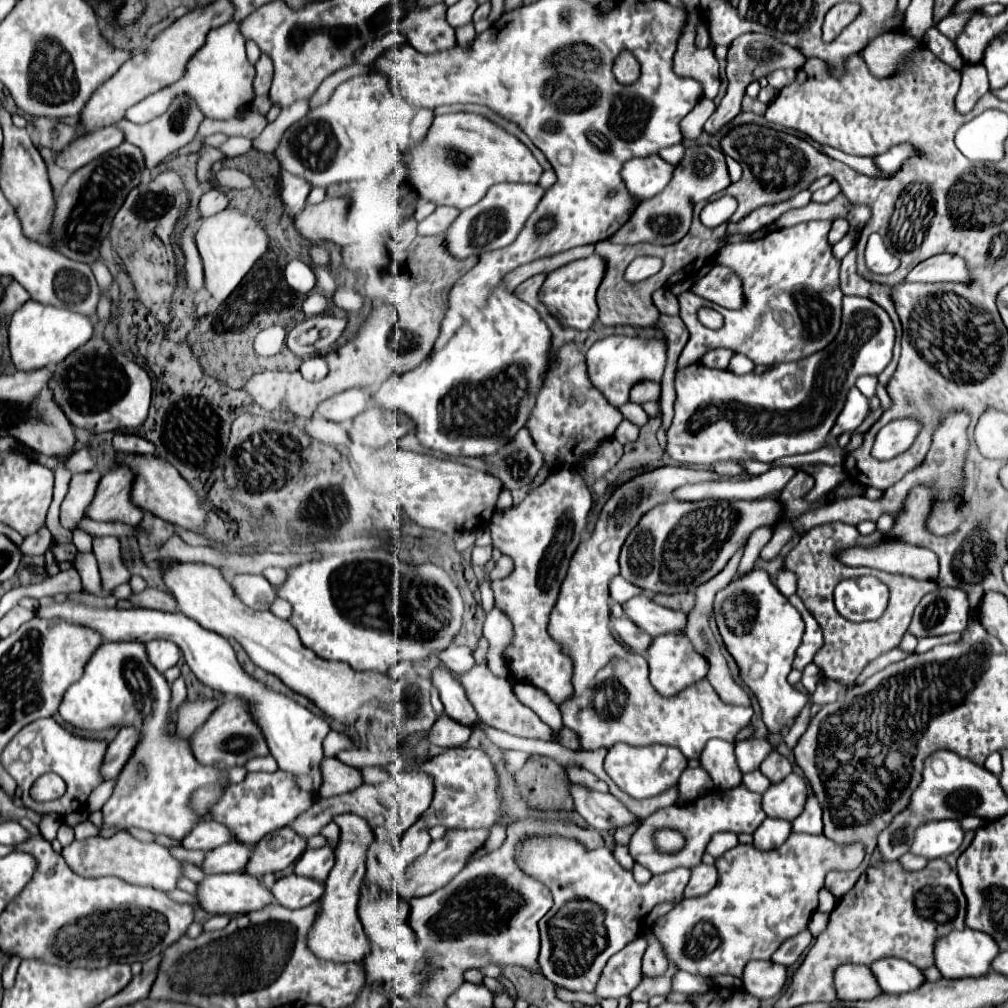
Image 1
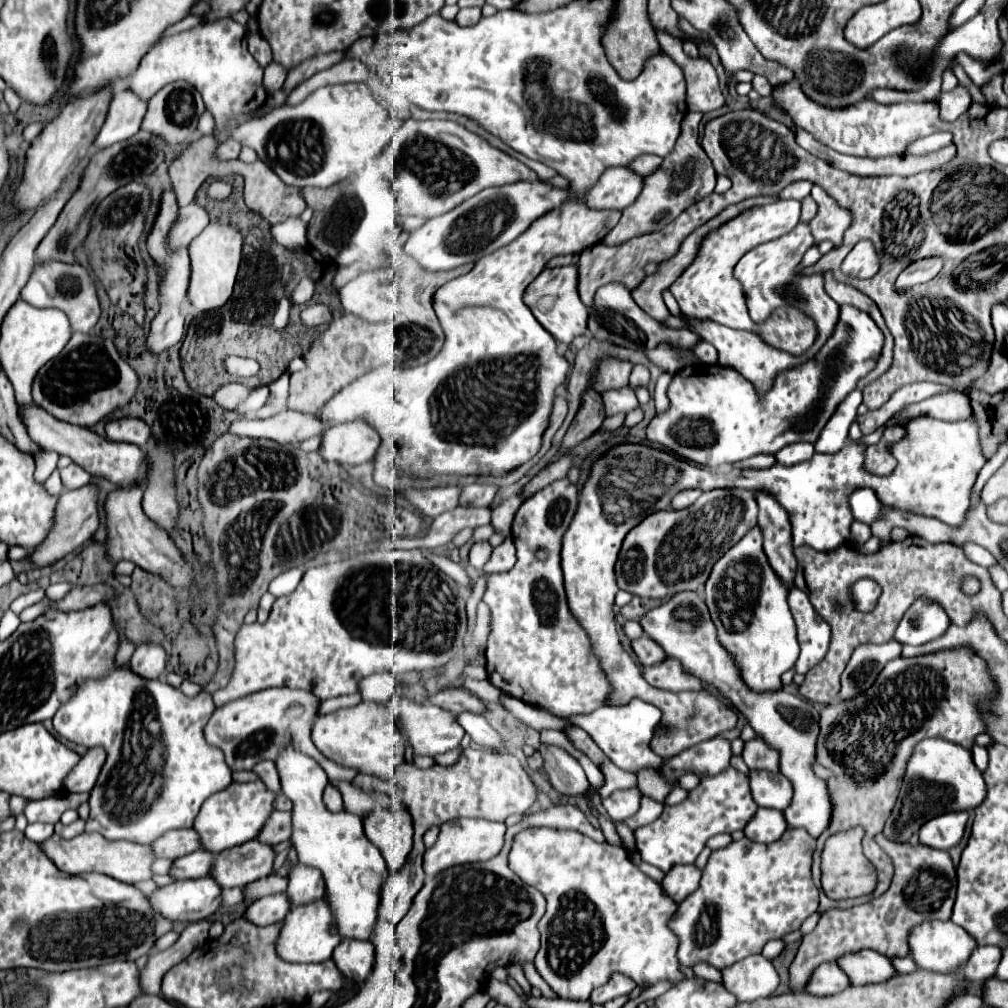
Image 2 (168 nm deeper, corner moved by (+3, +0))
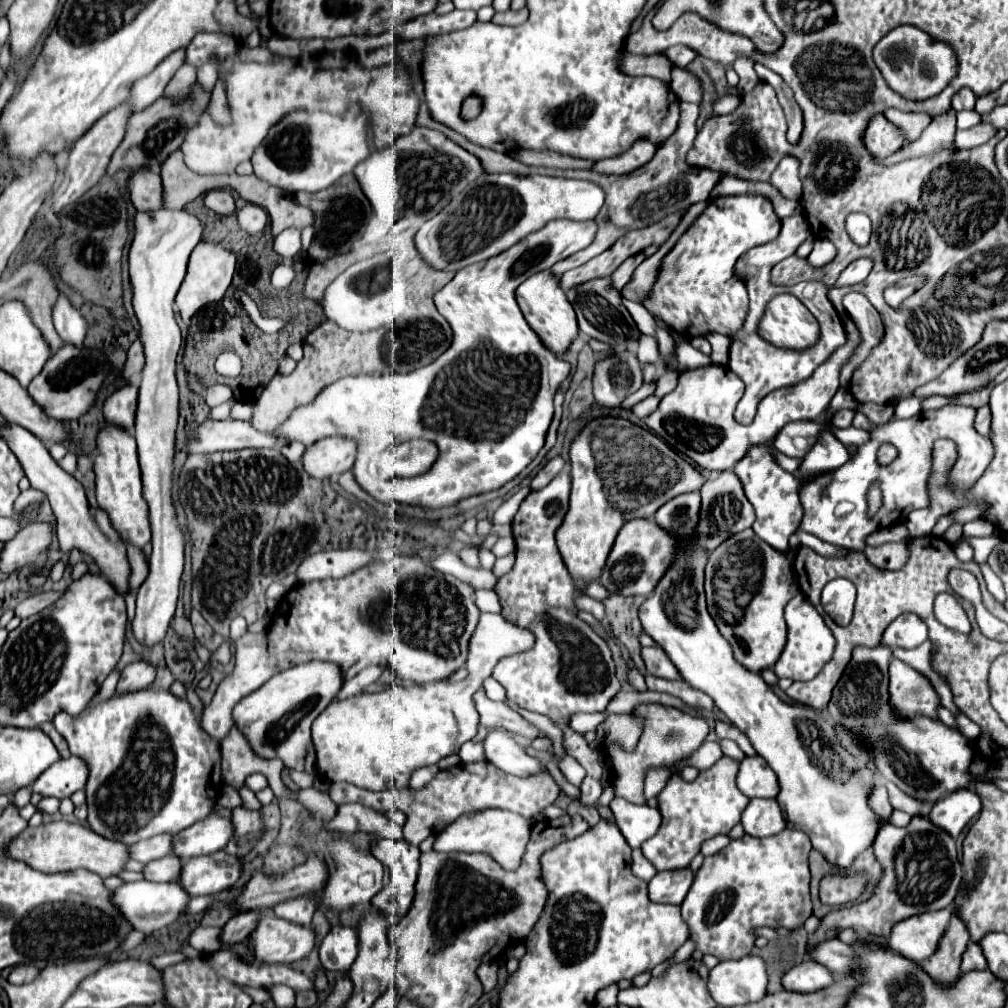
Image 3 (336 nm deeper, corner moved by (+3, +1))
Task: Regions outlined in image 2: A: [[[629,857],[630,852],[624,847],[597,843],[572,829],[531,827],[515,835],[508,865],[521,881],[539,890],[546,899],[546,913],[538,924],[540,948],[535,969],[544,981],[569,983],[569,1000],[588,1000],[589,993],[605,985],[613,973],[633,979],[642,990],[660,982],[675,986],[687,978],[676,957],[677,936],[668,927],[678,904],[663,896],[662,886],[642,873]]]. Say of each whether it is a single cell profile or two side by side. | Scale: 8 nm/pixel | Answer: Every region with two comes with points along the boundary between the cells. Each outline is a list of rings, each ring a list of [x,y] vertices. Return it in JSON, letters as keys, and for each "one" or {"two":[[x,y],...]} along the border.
{"A":"one"}

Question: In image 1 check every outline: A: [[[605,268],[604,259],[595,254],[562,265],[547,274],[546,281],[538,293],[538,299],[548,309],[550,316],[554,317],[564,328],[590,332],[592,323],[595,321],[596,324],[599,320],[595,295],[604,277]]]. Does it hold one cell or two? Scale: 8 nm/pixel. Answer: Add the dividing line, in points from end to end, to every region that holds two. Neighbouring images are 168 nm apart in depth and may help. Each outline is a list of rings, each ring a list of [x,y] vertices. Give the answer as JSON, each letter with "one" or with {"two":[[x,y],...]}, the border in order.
{"A":"one"}

